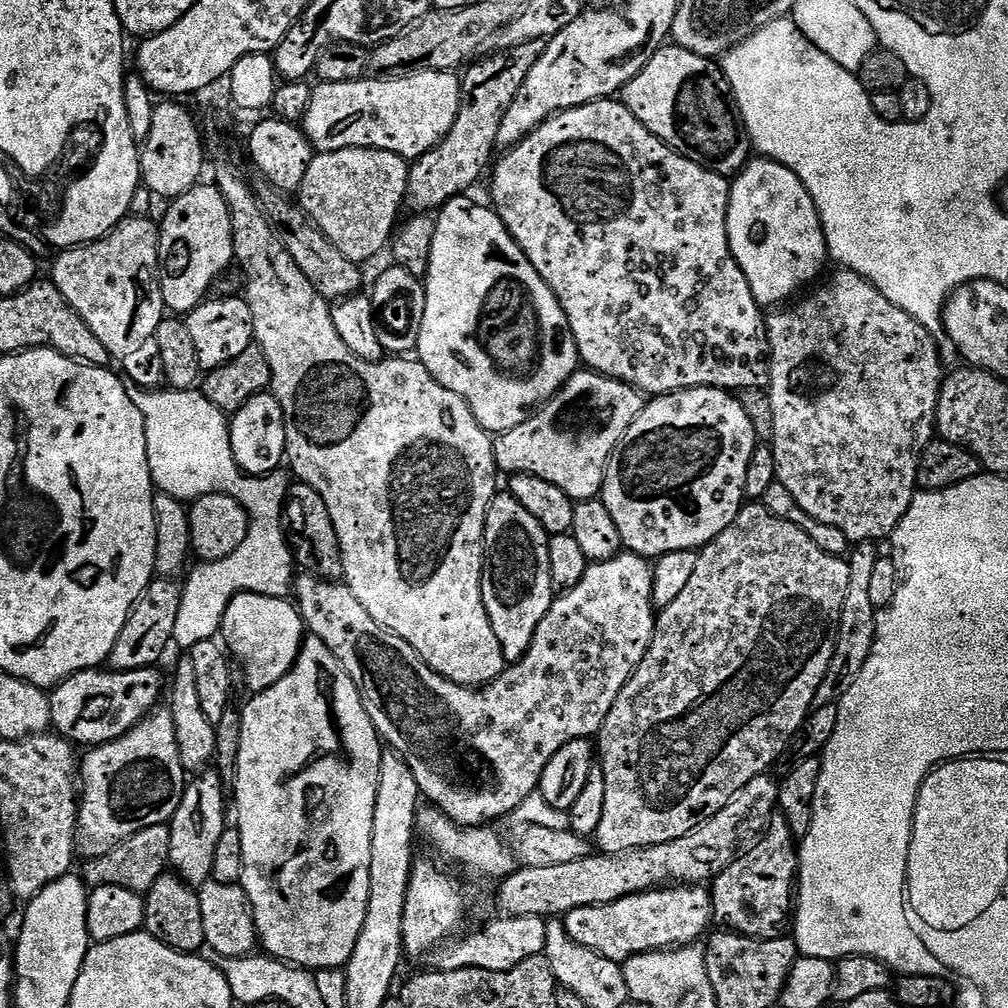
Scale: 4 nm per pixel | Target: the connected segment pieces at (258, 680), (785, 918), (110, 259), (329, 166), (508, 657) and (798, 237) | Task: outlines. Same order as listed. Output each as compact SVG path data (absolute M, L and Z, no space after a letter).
M240 592L226 606L220 623L219 635L245 672L248 692L265 692L292 669L304 643L306 629L300 610L291 599L282 596L263 596L253 592Z
M777 814L772 817L763 835L755 841L754 847L745 851L739 862L722 870L722 874L718 874L716 879L711 881L712 914L721 929L738 932L755 940L773 940L785 935L784 927L787 924L789 927L790 924L790 913L794 908L794 889L798 884L798 848L792 843L794 837L786 818Z
M133 215L131 218L125 218L120 221L118 227L112 229L108 235L103 236L101 240L93 240L90 244L81 244L79 248L70 248L59 253L60 256L56 260L56 265L52 268L51 283L55 284L56 289L64 295L64 301L72 307L76 313L86 322L86 326L90 326L90 330L94 330L94 338L98 338L98 342L102 342L102 346L106 346L109 357L125 356L122 366L126 372L125 377L135 386L145 390L154 390L161 387L165 383L164 374L165 367L162 366L161 351L155 338L158 326L166 319L166 309L164 307L164 299L162 298L162 290L160 289L160 277L158 269L160 266L160 224L157 221L147 220L144 216Z
M347 148L346 150L334 150L333 152L322 152L313 155L310 166L306 170L306 178L302 178L300 183L300 191L298 193L298 204L309 220L316 227L322 230L322 234L326 234L326 238L330 238L330 242L334 242L334 246L338 246L338 250L342 250L342 254L346 254L346 258L350 258L350 262L361 266L367 265L367 260L372 260L380 251L389 247L390 241L398 227L398 219L396 215L400 212L400 207L403 209L406 204L408 195L408 169L409 161L404 160L398 154L387 152L386 150L378 150L377 148Z
M501 491L490 502L484 527L482 602L505 661L521 660L528 653L538 622L546 618L552 605L554 589L550 578L549 539L538 518L534 518L511 492Z
M767 158L749 159L747 166L731 181L728 245L761 306L780 306L791 301L799 288L807 289L813 283L811 280L830 260L814 198L802 186L798 174Z

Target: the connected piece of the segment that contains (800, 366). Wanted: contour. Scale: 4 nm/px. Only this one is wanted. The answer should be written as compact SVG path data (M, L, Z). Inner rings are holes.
M836 270L821 288L815 288L807 293L809 296L805 300L797 299L773 311L776 313L769 315L766 320L770 353L766 391L774 414L770 447L776 459L776 478L779 484L790 490L794 502L798 502L798 506L802 506L802 510L806 510L810 518L818 518L818 522L826 522L826 526L838 526L838 530L842 530L842 534L846 534L850 542L887 541L912 505L912 498L918 491L916 471L920 465L920 455L934 438L936 407L940 401L942 383L940 352L936 349L937 337L923 328L910 314L906 314L906 310L894 306L890 298L883 296L870 281L858 274Z

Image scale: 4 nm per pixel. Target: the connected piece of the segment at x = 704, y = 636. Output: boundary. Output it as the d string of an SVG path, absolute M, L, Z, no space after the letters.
M760 502L745 503L734 522L726 526L718 538L699 549L699 553L698 567L682 594L678 594L677 600L670 602L670 606L659 609L650 646L626 686L622 686L622 694L618 694L598 733L598 767L604 771L606 802L602 802L602 822L598 822L594 844L600 847L597 849L601 853L610 856L662 846L662 842L674 842L674 838L689 836L695 828L714 818L722 806L729 804L748 785L750 778L765 775L797 739L804 719L813 709L814 694L818 694L818 686L822 686L822 678L826 678L826 670L834 658L842 610L850 590L847 559L826 554L826 550L819 548L806 530L782 518L774 518L774 514L770 514L770 510L766 510Z

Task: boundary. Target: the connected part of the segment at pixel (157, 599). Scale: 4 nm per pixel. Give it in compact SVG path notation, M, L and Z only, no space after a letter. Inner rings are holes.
M156 578L148 585L139 602L133 606L126 626L122 626L122 634L118 634L118 642L114 642L114 650L110 650L106 661L113 672L133 672L143 668L156 668L163 658L168 644L173 643L174 621L178 619L180 609L181 585L172 578Z

